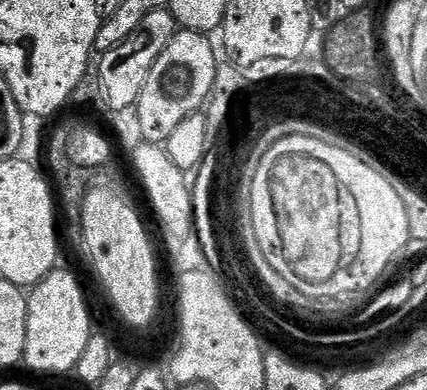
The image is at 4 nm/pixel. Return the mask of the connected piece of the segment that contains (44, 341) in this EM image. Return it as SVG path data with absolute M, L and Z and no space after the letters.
M57 268L47 274L28 294L26 348L24 362L40 374L64 374L75 371L78 360L92 339L94 327L88 315L88 302L80 282L68 270Z

